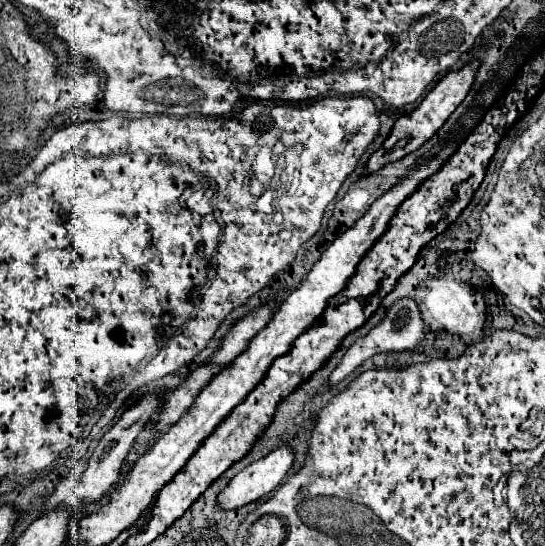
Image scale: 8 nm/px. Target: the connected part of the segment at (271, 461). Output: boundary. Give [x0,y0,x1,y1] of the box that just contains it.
[219,445,295,509]

